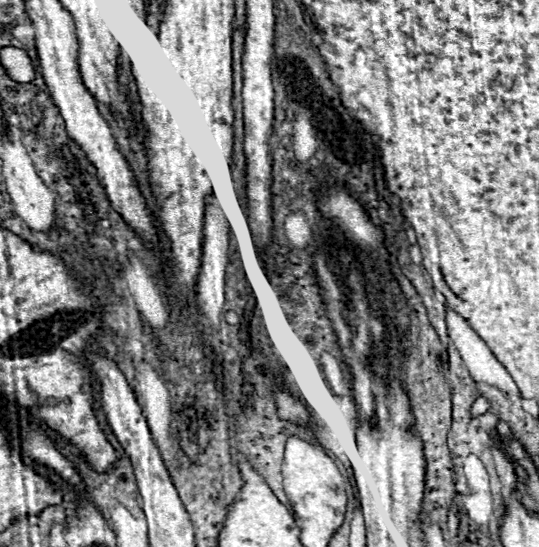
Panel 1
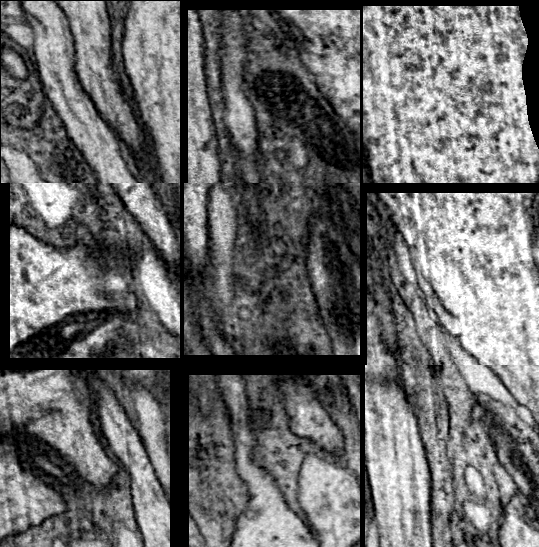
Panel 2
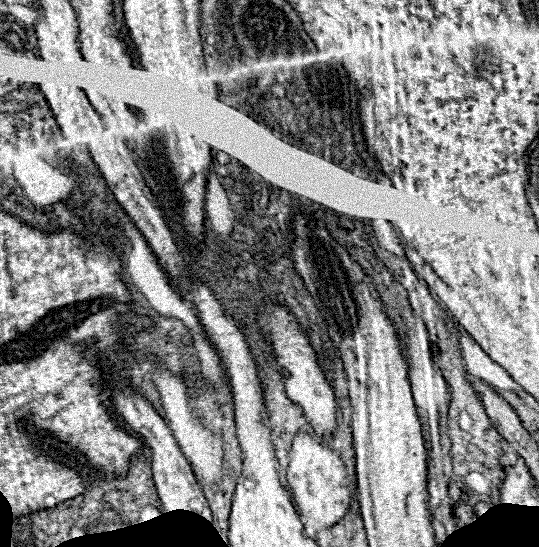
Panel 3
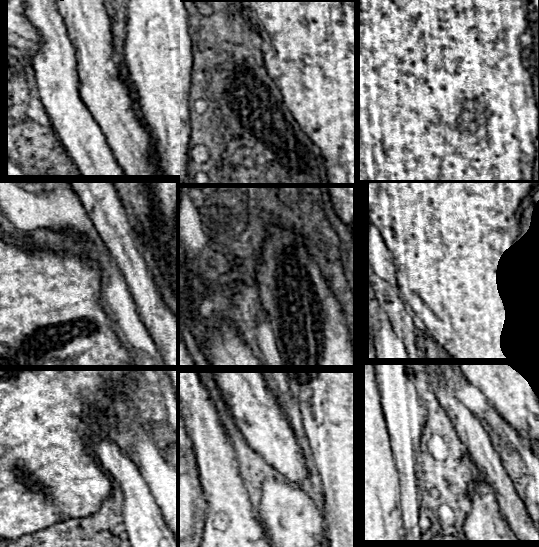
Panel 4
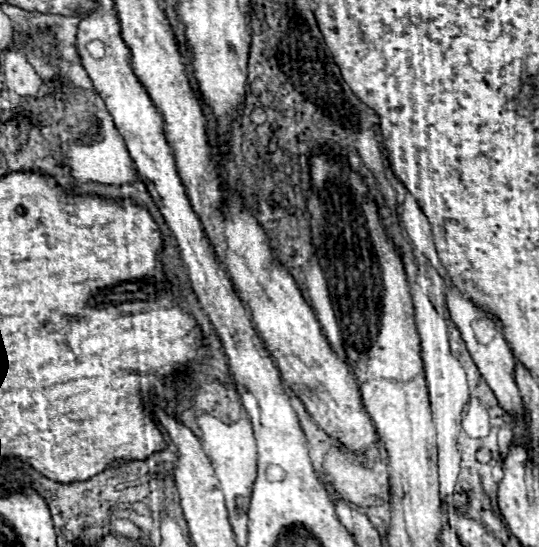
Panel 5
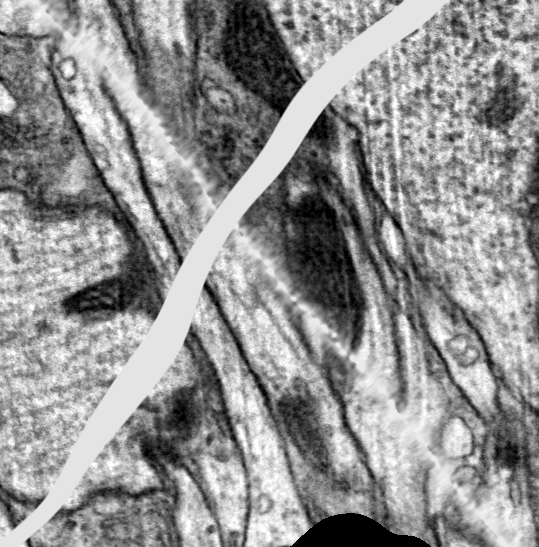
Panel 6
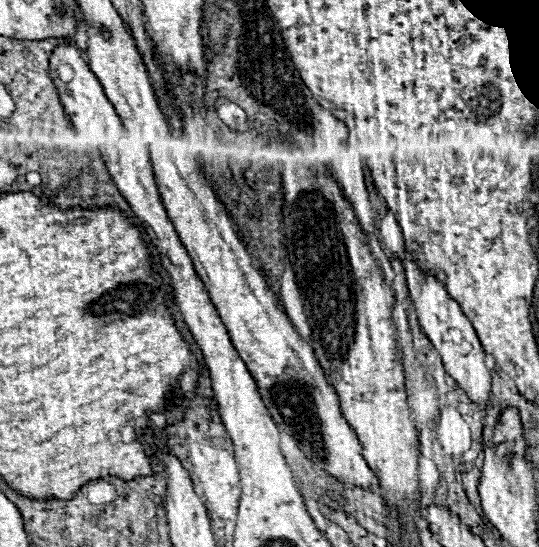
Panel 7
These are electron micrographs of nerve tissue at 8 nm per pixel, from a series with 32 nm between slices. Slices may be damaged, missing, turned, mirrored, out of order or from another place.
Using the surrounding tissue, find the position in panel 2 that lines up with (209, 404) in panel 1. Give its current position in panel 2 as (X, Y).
(221, 420)

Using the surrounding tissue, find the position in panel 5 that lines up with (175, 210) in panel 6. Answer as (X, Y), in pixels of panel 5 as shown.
(208, 203)

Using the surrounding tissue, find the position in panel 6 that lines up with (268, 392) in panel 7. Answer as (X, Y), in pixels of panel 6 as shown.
(277, 405)

